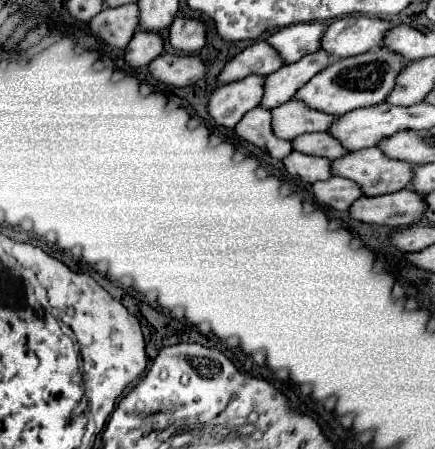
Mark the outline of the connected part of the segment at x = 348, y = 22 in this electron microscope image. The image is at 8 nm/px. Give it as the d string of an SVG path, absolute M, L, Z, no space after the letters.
M345 16L329 24L321 46L333 58L357 56L385 46L385 32L395 28L391 20L371 16Z

